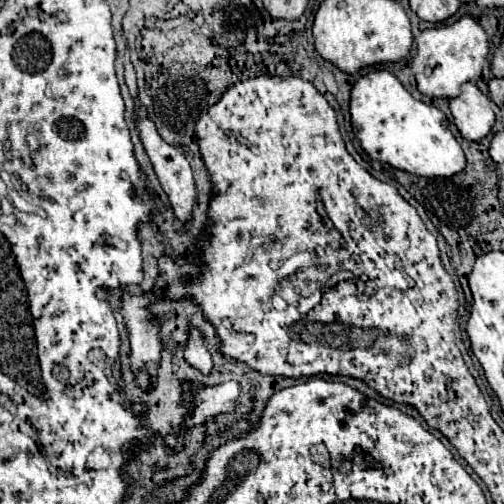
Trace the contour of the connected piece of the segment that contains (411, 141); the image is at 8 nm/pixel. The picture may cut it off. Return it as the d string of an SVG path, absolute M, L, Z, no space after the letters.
M387 69L369 71L367 75L359 77L353 83L349 107L351 107L353 133L359 139L363 151L371 159L381 161L381 163L389 163L391 167L397 167L397 169L403 169L407 173L421 175L421 177L451 177L451 175L465 169L463 149L457 143L457 139L453 137L445 113L433 105L425 105L423 101L413 99L413 95L401 85L401 81L393 73L389 73Z

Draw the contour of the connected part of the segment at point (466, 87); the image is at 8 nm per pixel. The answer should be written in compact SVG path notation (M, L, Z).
M463 83L461 93L451 99L449 109L453 113L455 127L469 141L483 139L495 123L491 101L479 91L475 83Z

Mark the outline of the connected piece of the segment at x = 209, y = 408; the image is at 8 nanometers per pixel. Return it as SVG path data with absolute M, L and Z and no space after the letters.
M227 381L219 387L207 387L199 391L197 395L201 403L195 407L193 415L185 421L187 425L203 423L205 419L221 413L221 411L233 411L235 401L239 399L239 385L235 381Z

